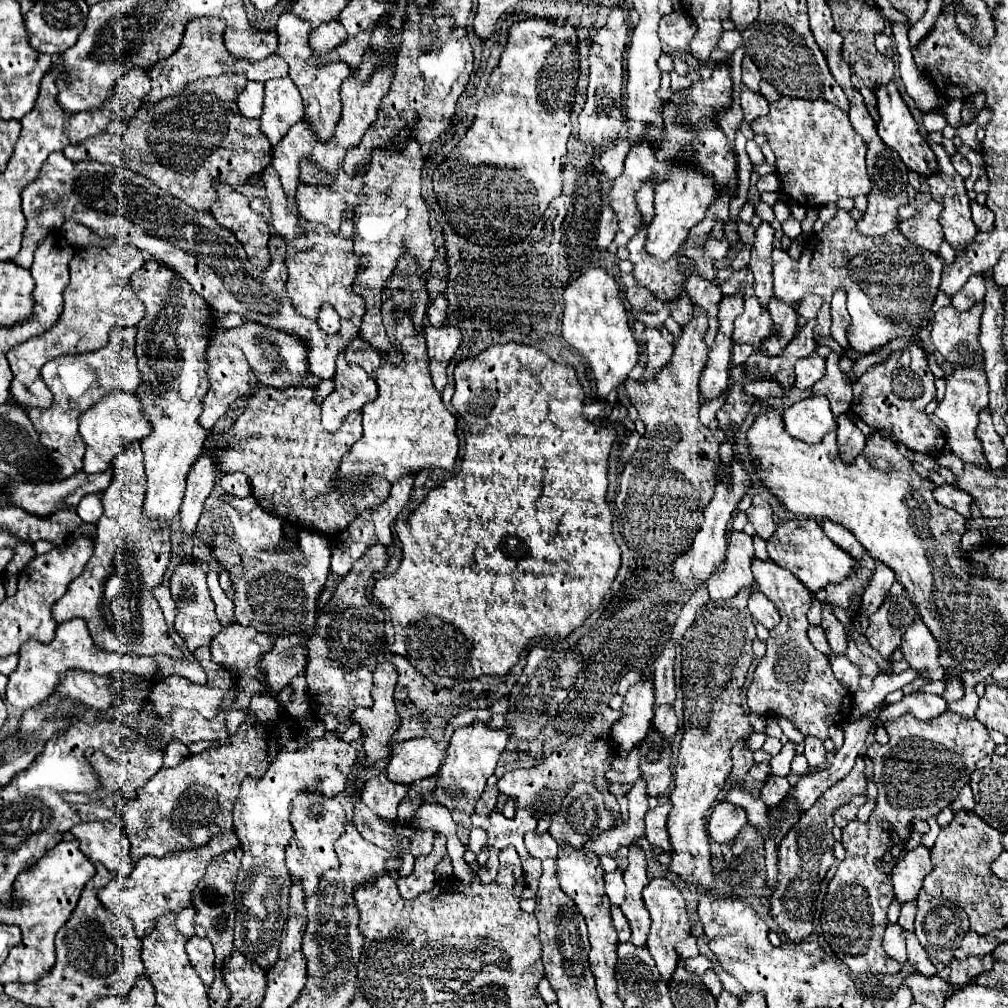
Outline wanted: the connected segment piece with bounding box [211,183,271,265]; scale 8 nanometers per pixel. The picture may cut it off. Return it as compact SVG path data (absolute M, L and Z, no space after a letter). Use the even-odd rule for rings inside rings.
M217 183L217 193L219 199L211 207L211 215L219 225L235 233L253 265L267 265L267 243L271 237L269 217L263 213L255 213L249 207L249 199L243 193L231 189L227 183Z

